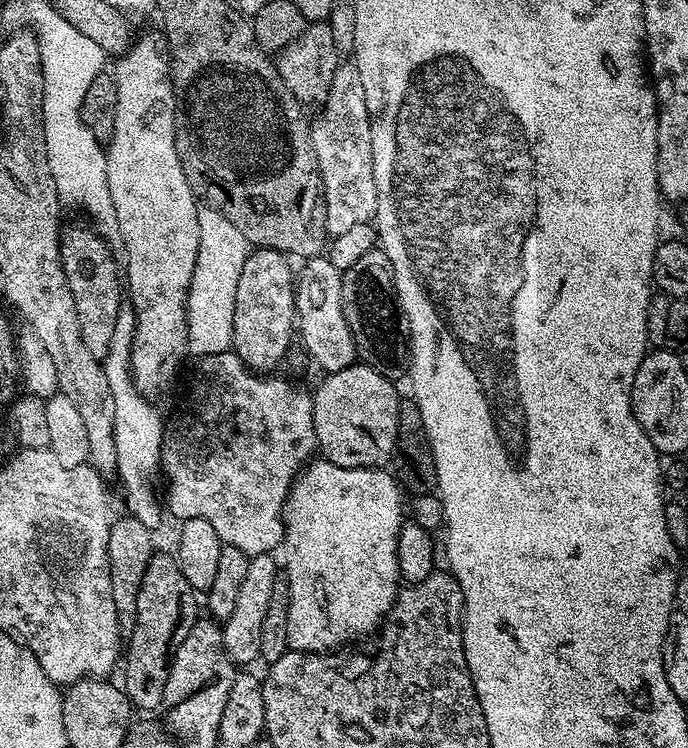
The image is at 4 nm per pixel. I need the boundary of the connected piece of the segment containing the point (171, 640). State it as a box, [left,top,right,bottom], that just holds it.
[122,555,198,712]

